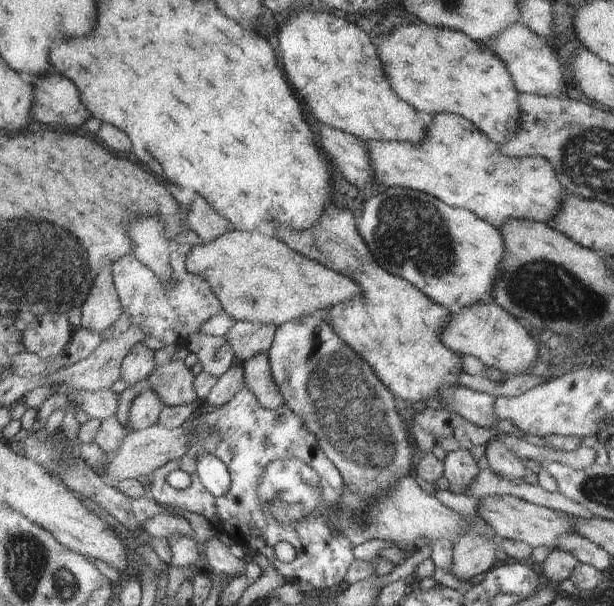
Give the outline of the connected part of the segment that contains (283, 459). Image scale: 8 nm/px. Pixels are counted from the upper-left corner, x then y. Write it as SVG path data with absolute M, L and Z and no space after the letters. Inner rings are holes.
M246 384L227 405L194 421L193 428L196 429L194 443L197 443L200 450L195 453L187 452L184 458L173 460L154 472L150 477L148 497L168 509L179 507L204 515L213 531L224 532L235 543L261 552L273 562L276 570L284 575L287 581L303 579L304 582L309 581L310 585L315 585L317 590L329 590L335 589L346 579L349 566L356 560L353 545L345 536L331 530L325 515L319 514L323 504L337 504L341 501L344 477L334 461L323 451L315 434L311 433L306 423L289 406L283 404L274 410L266 408ZM201 450L213 453L229 468L231 484L225 495L213 495L203 485L201 478L194 477L198 458L202 455ZM175 469L183 470L190 477L194 477L187 489L176 489L167 483L165 477ZM283 541L290 543L296 551L292 562L281 562L275 555L275 545Z

